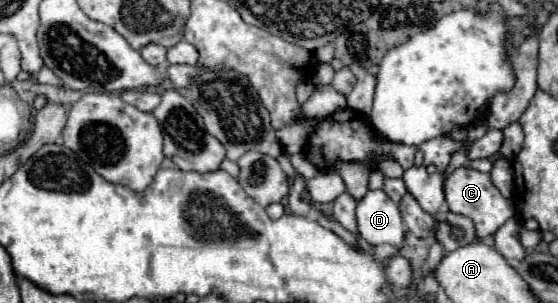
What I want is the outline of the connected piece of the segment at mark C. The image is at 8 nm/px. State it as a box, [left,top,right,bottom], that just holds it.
[444,167,514,237]

